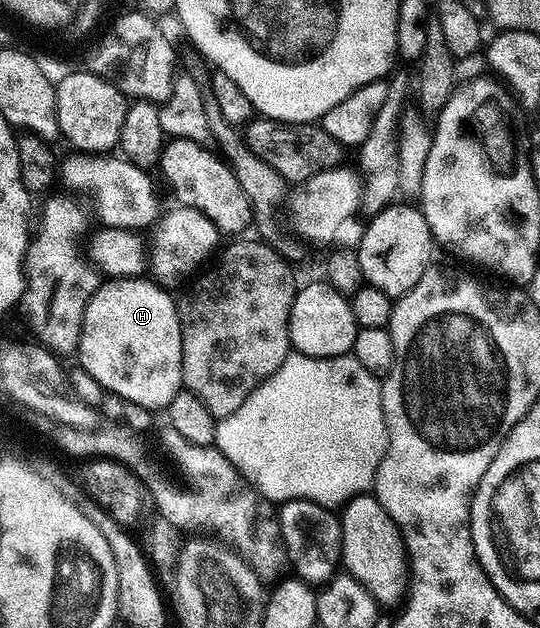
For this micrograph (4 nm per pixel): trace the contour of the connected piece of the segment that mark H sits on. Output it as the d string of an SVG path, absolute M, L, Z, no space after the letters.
M123 278L123 279L107 279L105 282L99 283L96 294L92 294L92 298L88 302L88 306L84 310L84 322L82 323L82 333L80 334L80 342L76 353L77 363L99 383L99 386L107 393L114 393L120 398L128 402L134 402L136 406L142 406L151 410L165 410L172 402L172 398L176 398L176 394L183 391L183 382L181 376L181 326L178 317L178 305L175 297L169 296L167 289L163 285L155 282L150 278Z

